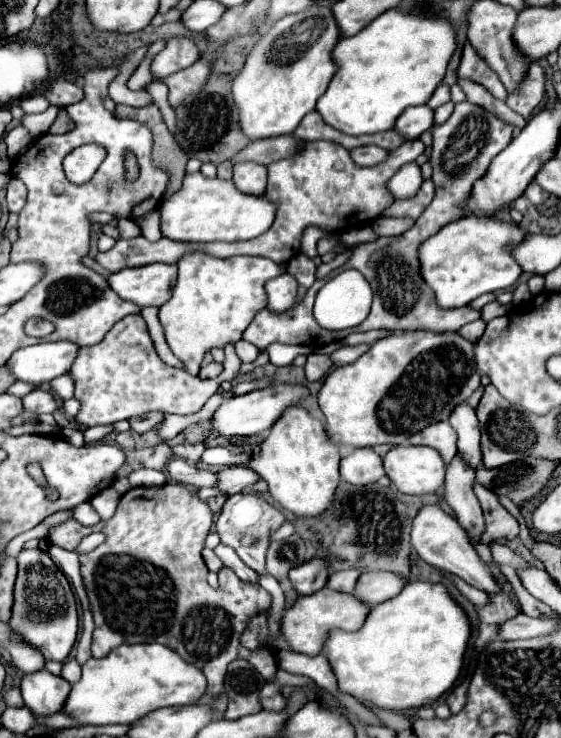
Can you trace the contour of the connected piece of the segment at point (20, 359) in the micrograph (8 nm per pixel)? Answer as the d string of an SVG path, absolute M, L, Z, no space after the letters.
M48 341L32 347L18 349L10 361L8 369L20 381L34 385L48 383L70 371L80 345L72 341Z

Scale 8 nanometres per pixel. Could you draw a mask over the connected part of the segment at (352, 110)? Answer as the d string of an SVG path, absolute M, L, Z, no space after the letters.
M388 9L358 35L340 39L334 49L338 71L328 91L318 99L316 111L328 125L348 135L394 129L396 119L406 107L428 103L434 89L444 79L456 45L456 31L448 19Z

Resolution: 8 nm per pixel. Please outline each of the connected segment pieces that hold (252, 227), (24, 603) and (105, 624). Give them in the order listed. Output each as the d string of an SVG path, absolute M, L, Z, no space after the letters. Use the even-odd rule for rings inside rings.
M200 171L188 173L184 185L160 205L162 235L172 241L244 241L262 235L276 217L276 203L264 195L246 195L236 189L234 181L220 177L208 179Z
M22 549L18 553L18 579L14 587L10 629L30 647L38 649L46 661L64 661L78 635L78 611L74 593L66 593L66 577L56 569L48 551Z
M164 483L158 487L134 487L122 495L116 515L108 521L101 520L92 527L80 525L78 521L70 519L58 527L50 529L50 543L62 549L74 551L82 537L93 532L103 532L108 539L96 547L88 555L80 555L80 573L84 579L84 587L90 599L90 609L94 615L94 641L92 641L92 655L106 657L114 647L122 643L160 643L176 649L184 661L202 669L208 679L208 695L218 695L222 691L226 667L234 659L250 661L264 679L270 679L278 671L278 663L272 651L260 647L252 651L242 647L240 637L248 627L248 621L258 613L270 609L272 597L260 585L244 583L236 577L230 569L220 569L218 573L218 589L210 587L207 583L207 569L202 561L201 551L205 547L205 540L214 521L212 509L206 501L196 495L196 489L184 487L182 483ZM194 579L199 579L199 584L194 584Z

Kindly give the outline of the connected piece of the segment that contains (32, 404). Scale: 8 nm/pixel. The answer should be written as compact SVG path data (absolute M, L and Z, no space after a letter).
M34 389L32 393L28 393L22 399L22 403L26 409L32 409L38 415L40 413L54 413L58 409L58 399L46 389Z

